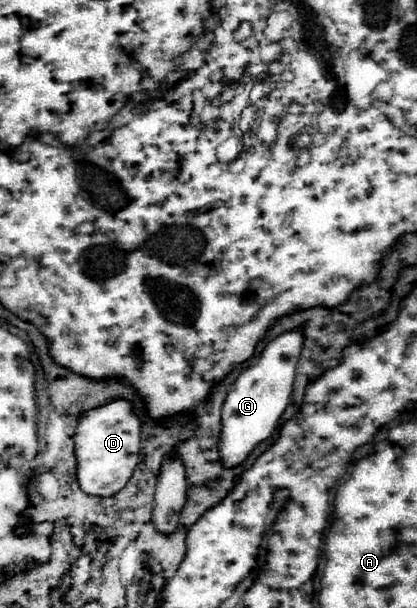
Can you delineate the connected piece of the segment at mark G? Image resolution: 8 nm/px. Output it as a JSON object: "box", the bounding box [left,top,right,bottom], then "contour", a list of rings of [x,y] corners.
{"box":[219,331,303,467],"contour":[[[299,331],[283,333],[259,355],[259,359],[253,363],[253,367],[247,367],[237,381],[233,383],[225,403],[223,403],[223,421],[221,421],[221,435],[219,435],[219,457],[223,467],[237,467],[241,465],[249,453],[265,439],[271,437],[275,431],[281,413],[289,405],[289,397],[293,391],[293,377],[295,377],[295,365],[301,353],[303,335]]]}

